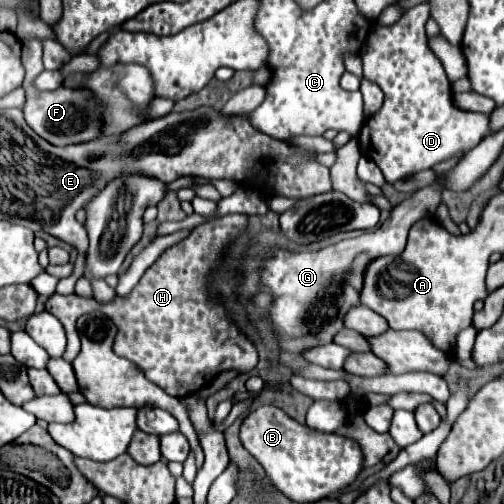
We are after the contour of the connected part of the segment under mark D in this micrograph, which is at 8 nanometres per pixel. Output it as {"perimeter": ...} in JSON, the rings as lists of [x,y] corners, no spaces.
{"perimeter":[[[419,4],[407,10],[403,18],[399,18],[399,24],[395,26],[391,24],[391,28],[373,24],[359,52],[363,60],[363,78],[369,82],[375,82],[385,92],[383,108],[371,118],[367,118],[359,134],[359,146],[361,146],[361,154],[365,158],[371,158],[381,168],[385,180],[391,184],[401,178],[413,176],[421,170],[433,168],[437,162],[451,158],[459,150],[475,148],[475,144],[479,144],[489,130],[489,114],[465,112],[453,104],[451,84],[447,80],[447,74],[443,72],[443,64],[427,46],[425,22],[429,18],[429,10],[431,8],[427,8],[427,4]]]}

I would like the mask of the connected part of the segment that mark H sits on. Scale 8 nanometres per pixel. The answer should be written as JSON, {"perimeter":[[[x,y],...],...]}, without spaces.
{"perimeter":[[[227,214],[197,226],[189,238],[167,248],[153,266],[147,268],[131,294],[125,298],[115,296],[111,304],[99,304],[93,298],[77,294],[51,294],[45,302],[45,310],[55,314],[67,332],[67,350],[63,358],[71,362],[71,358],[80,352],[81,340],[75,330],[79,314],[101,310],[117,326],[117,338],[113,344],[117,356],[137,364],[143,374],[147,374],[147,380],[161,386],[171,396],[187,398],[209,386],[209,382],[223,370],[253,370],[257,364],[255,344],[229,320],[219,298],[207,292],[207,276],[211,268],[219,266],[223,250],[235,242],[245,228],[247,216],[243,214]]]}

